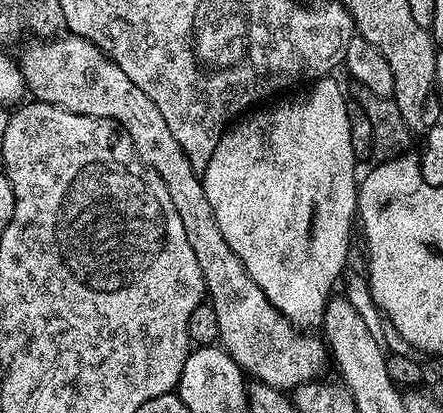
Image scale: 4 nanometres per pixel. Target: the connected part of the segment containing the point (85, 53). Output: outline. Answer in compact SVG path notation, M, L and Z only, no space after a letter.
M67 33L63 36L54 36L49 40L34 40L34 43L23 52L20 57L20 67L27 91L37 101L47 102L53 106L64 108L68 112L76 112L80 116L93 118L107 118L117 124L132 140L134 151L138 159L149 170L154 170L160 180L168 188L168 196L172 196L172 204L176 204L176 212L180 212L177 225L186 233L185 245L192 252L196 252L196 262L200 264L200 272L206 281L208 305L216 312L216 321L220 323L218 342L221 349L232 356L232 360L243 372L253 376L257 381L274 386L283 392L293 391L295 387L306 382L315 381L316 374L310 366L322 366L328 362L328 350L323 339L305 338L305 333L299 332L294 323L283 318L281 312L264 296L264 292L248 276L242 261L228 248L228 240L224 240L224 232L220 232L220 224L216 224L216 212L212 212L212 204L208 204L208 196L202 187L202 179L194 175L194 162L186 156L180 144L176 144L176 136L168 132L168 124L164 124L164 116L160 116L160 108L124 76L124 72L115 64L95 42L89 42L78 34Z

